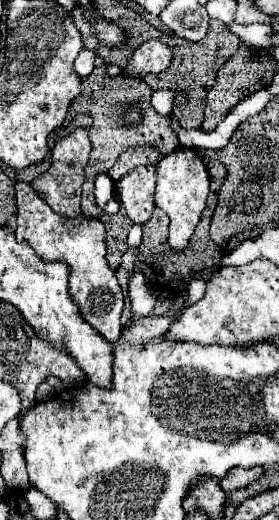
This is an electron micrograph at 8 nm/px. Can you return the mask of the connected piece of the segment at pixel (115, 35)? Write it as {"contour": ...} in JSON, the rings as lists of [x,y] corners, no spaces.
{"contour":[[[97,20],[93,24],[93,30],[97,32],[97,38],[107,44],[107,46],[117,46],[123,42],[123,34],[121,34],[121,28],[115,28],[115,24],[109,24],[107,20]]]}

